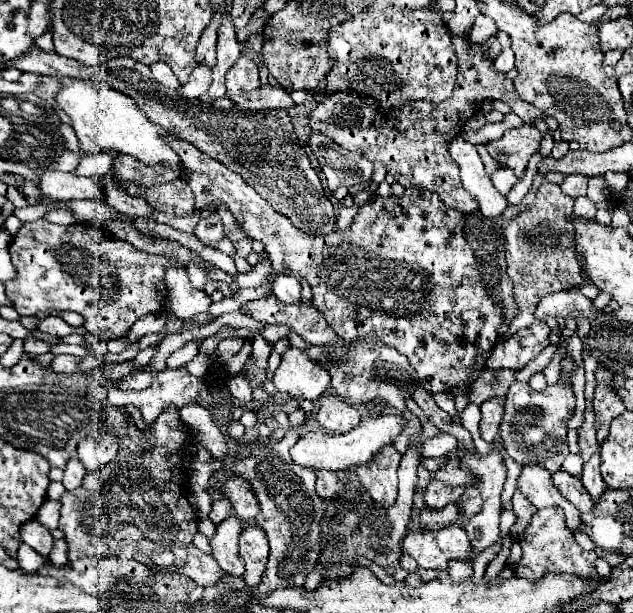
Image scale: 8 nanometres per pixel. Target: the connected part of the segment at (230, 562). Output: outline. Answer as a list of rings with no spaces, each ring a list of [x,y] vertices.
[[[229,516],[217,526],[217,534],[211,540],[211,556],[217,560],[217,564],[231,576],[243,576],[245,566],[237,552],[237,540],[241,534],[241,524],[235,516]]]

